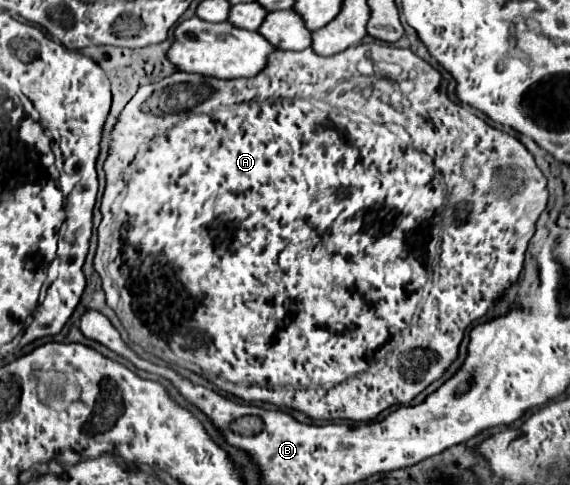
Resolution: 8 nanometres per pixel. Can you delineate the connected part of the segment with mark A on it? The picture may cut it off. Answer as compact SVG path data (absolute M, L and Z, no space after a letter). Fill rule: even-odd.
M380 42L355 44L329 58L319 56L313 48L301 52L277 50L277 54L269 56L267 68L253 78L221 80L205 78L203 74L175 72L165 80L141 86L125 106L115 126L109 158L105 160L105 172L107 188L101 200L103 220L99 224L95 270L103 280L103 290L111 308L113 280L119 288L119 304L115 312L133 340L129 343L133 351L145 359L159 356L176 371L179 366L184 366L213 382L219 391L231 392L249 402L271 402L275 406L295 408L313 420L347 418L367 422L393 404L411 402L433 380L441 378L445 368L459 354L465 328L473 320L481 318L489 310L491 302L517 280L527 244L535 232L535 222L545 210L549 196L547 180L537 168L533 154L527 152L515 136L493 128L483 116L449 100L447 82L429 62L410 49ZM363 58L401 64L403 72L413 76L415 90L407 94L405 104L385 102L379 98L367 100L355 94L355 82L351 76L355 76L355 64ZM319 100L327 104L323 112L319 110ZM335 106L341 106L341 110L353 110L353 114L365 114L371 122L333 122L331 112ZM121 190L121 210L125 220L119 228L119 270L113 270L113 206L117 206ZM351 378L357 378L357 386L337 386Z

